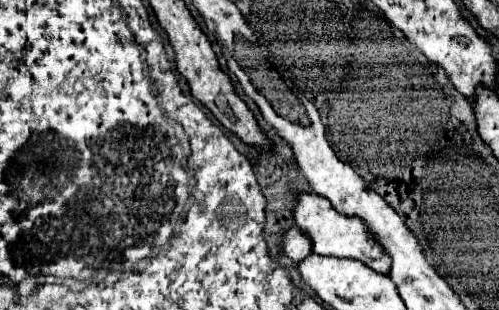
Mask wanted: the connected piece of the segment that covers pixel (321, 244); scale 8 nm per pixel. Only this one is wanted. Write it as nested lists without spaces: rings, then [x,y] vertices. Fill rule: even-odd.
[[[301,192],[297,206],[295,206],[295,224],[307,232],[313,240],[313,252],[321,254],[321,256],[335,256],[335,258],[351,258],[351,260],[359,260],[363,264],[367,264],[369,268],[373,268],[379,274],[389,276],[389,268],[391,268],[391,256],[387,256],[387,252],[381,248],[381,244],[373,238],[373,234],[369,234],[369,228],[365,226],[365,222],[357,216],[345,216],[341,212],[337,212],[327,198],[321,198],[317,194],[307,194]]]

